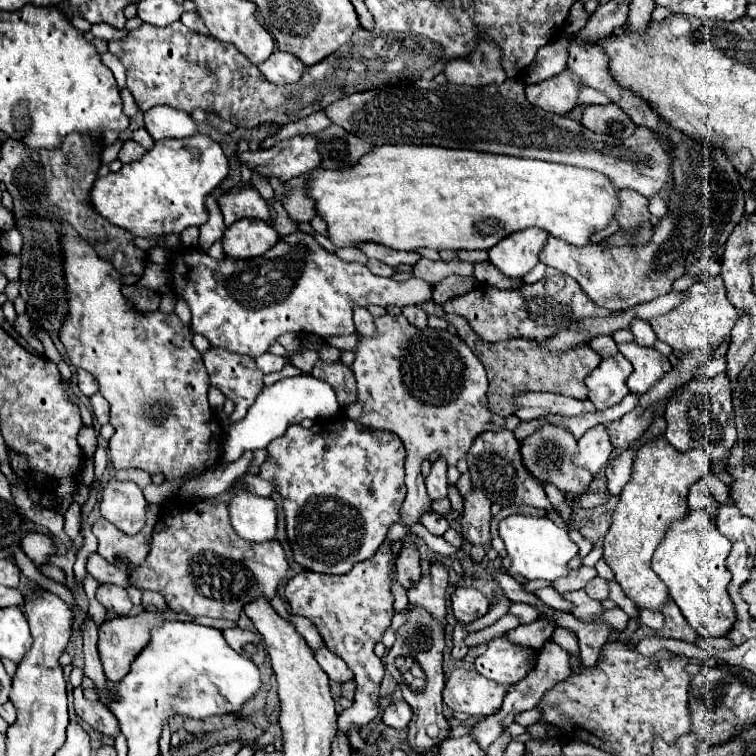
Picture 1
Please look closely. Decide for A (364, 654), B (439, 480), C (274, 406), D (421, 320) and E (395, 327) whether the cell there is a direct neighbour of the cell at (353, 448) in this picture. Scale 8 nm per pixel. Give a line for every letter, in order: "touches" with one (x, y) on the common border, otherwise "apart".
A: touches (348, 570)
B: apart
C: touches (283, 433)
D: apart
E: touches (404, 462)

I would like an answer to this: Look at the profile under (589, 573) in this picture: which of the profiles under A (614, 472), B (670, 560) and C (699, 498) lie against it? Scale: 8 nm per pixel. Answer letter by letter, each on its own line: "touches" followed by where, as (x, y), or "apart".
A: apart
B: apart
C: apart

